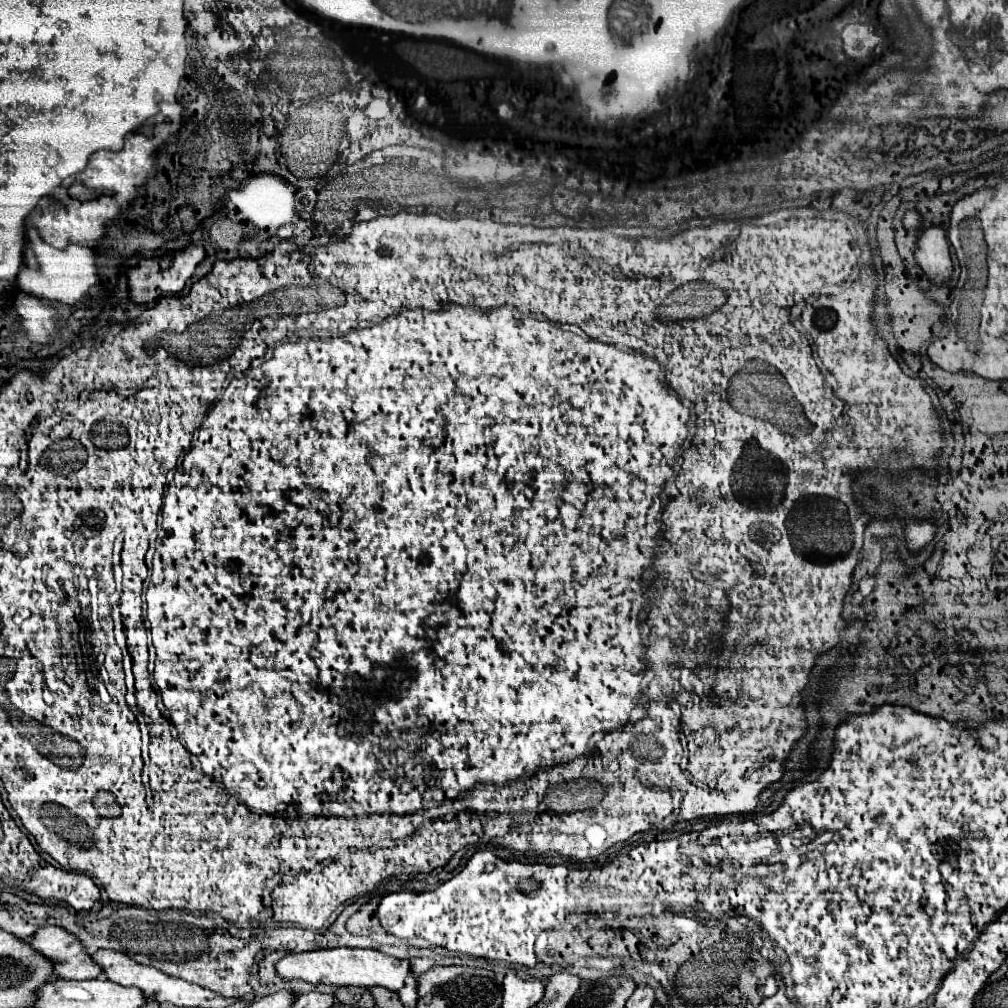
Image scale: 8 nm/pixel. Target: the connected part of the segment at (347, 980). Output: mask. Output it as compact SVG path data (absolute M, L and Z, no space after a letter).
M337 947L287 955L277 963L277 973L283 979L303 979L313 985L325 983L337 987L387 987L391 991L399 991L405 985L405 977L411 973L411 961L385 955L377 949Z

